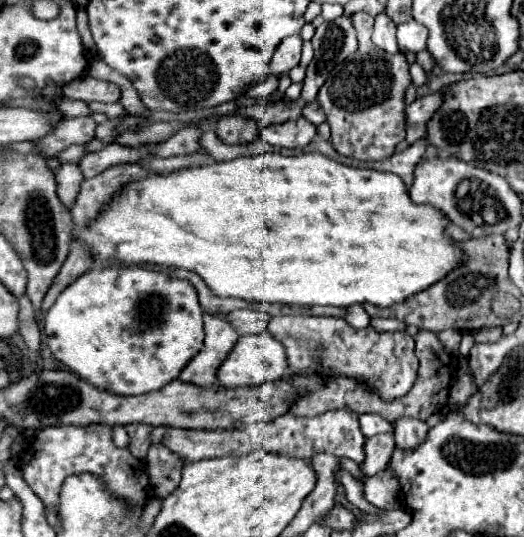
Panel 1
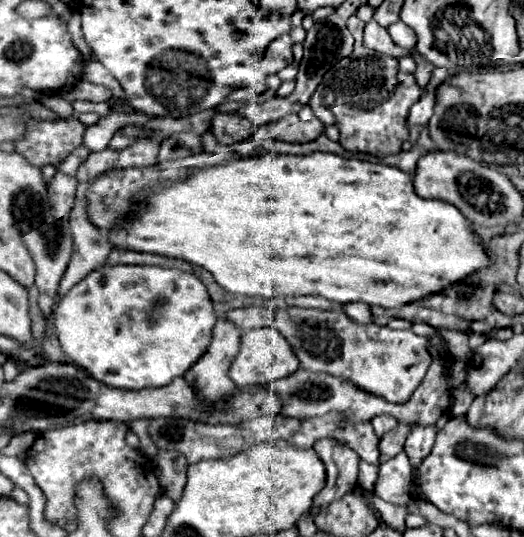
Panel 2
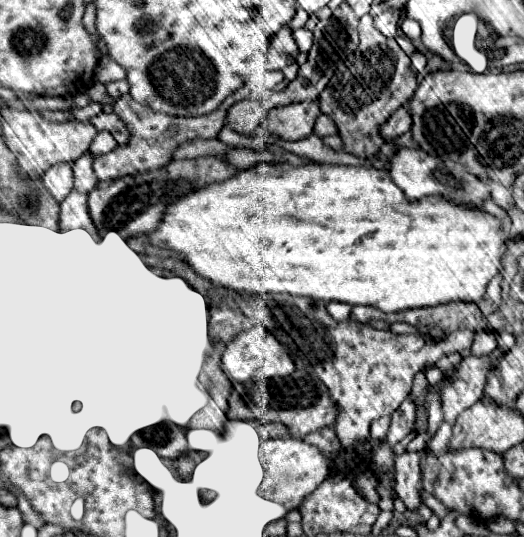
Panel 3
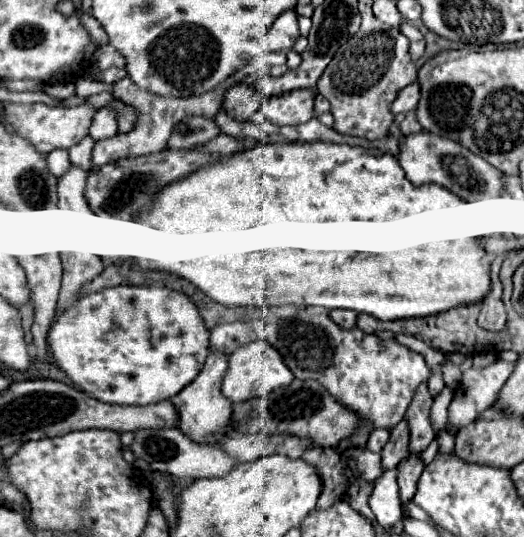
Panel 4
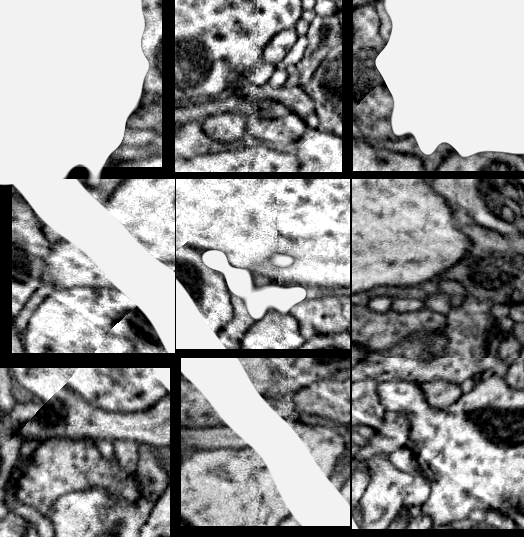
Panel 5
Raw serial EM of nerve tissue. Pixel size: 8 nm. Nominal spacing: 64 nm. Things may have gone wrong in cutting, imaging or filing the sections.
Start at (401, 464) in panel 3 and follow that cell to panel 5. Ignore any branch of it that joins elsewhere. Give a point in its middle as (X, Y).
(441, 394)

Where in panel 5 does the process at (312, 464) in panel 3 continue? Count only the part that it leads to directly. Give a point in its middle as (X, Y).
(214, 499)

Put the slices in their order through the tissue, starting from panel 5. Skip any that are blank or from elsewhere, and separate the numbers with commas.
5, 1, 2, 4, 3

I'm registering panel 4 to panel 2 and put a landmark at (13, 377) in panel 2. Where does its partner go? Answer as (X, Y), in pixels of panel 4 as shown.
(5, 393)

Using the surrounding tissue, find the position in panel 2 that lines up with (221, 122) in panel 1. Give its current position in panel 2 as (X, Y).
(213, 125)

